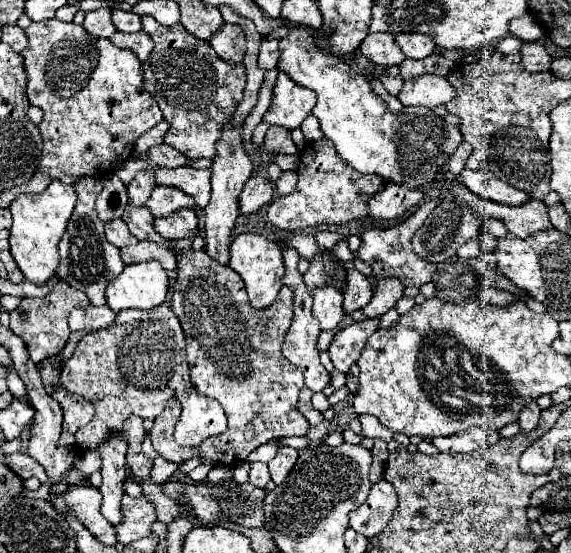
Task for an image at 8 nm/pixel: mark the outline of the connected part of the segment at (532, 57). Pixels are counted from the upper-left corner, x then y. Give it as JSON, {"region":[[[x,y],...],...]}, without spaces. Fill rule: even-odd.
{"region":[[[526,42],[522,44],[522,68],[526,72],[544,72],[544,70],[550,70],[550,54],[548,50],[538,44],[538,42]]]}

